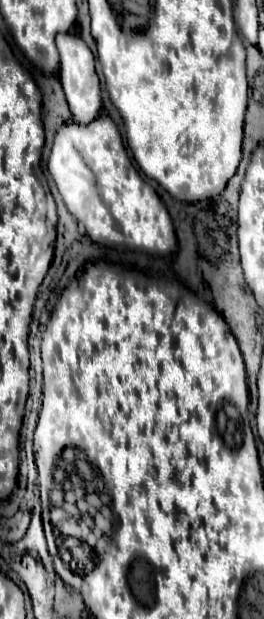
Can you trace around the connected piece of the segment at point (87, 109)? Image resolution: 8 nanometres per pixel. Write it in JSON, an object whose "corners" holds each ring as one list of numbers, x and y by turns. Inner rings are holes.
{"corners":[[64,33,56,37,56,47,60,53,60,83,66,93,66,101,70,105,72,117,80,125,88,125,92,119,98,117,98,111,102,107,100,97,100,79,96,75,96,63,92,51,86,47,86,43,76,33]]}

